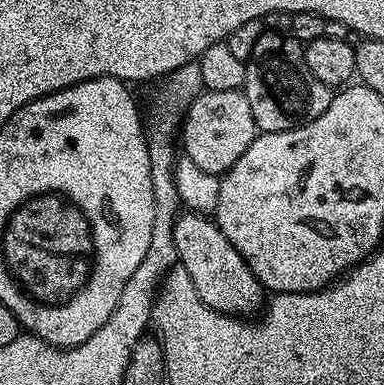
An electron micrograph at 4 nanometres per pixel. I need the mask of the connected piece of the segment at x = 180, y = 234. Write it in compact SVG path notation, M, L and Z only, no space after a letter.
M182 212L173 228L173 242L177 260L187 271L204 305L230 315L253 315L262 308L261 282L251 271L251 267L247 267L243 255L239 255L239 251L231 247L231 239L223 235L212 216L200 217L197 213Z

